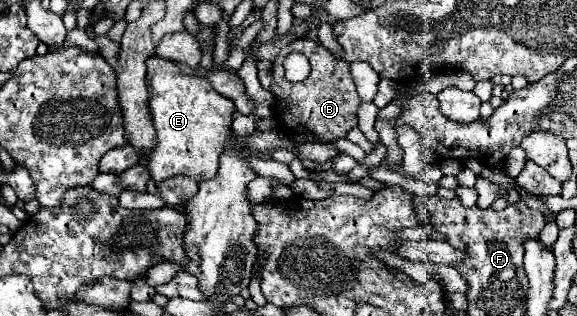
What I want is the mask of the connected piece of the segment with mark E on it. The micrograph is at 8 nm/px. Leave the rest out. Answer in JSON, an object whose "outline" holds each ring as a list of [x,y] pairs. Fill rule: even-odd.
{"outline":[[[159,56],[147,60],[149,110],[157,134],[155,148],[147,154],[147,170],[155,182],[163,182],[175,174],[185,174],[197,182],[209,180],[219,170],[219,156],[231,132],[235,104],[221,96],[205,78],[183,74],[175,62]]]}

